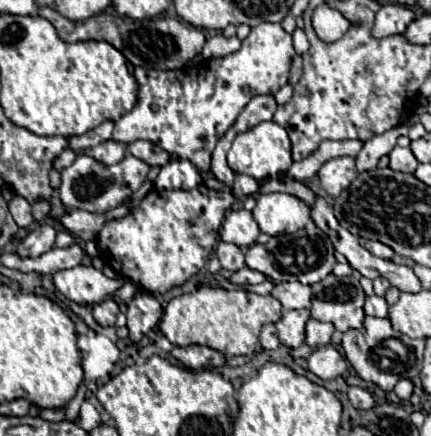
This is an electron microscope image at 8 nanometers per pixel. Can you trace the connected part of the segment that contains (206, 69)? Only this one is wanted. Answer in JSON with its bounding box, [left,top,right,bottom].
[114,23,294,171]

